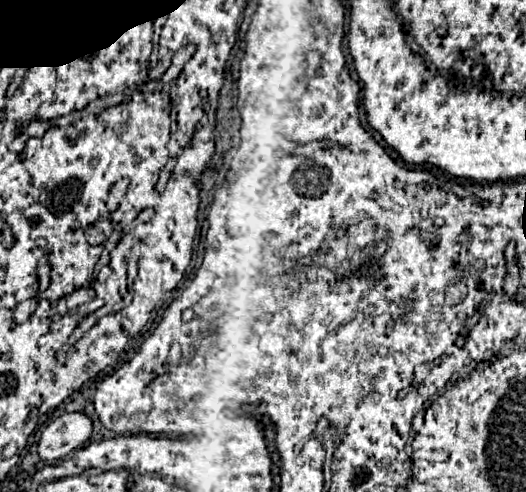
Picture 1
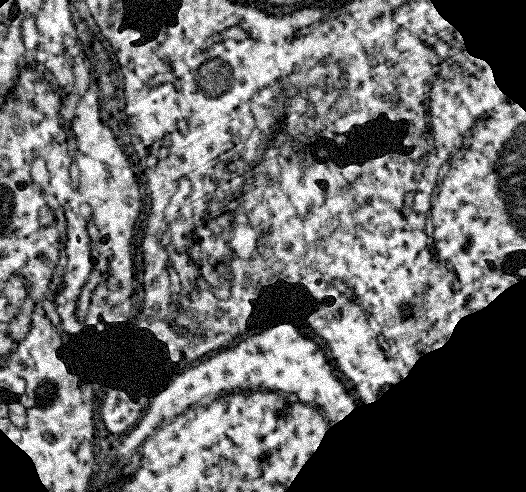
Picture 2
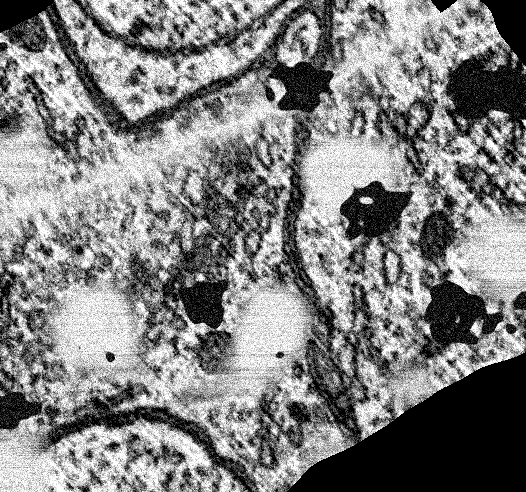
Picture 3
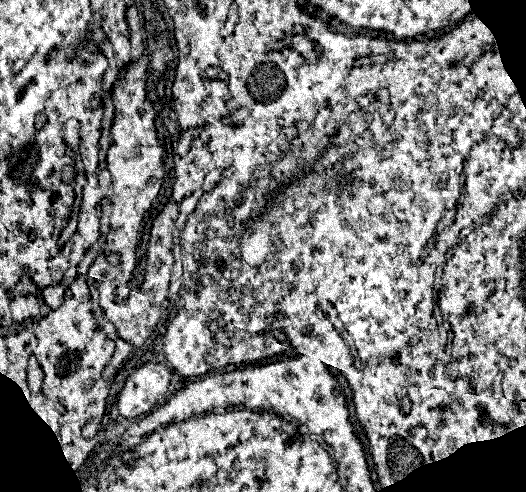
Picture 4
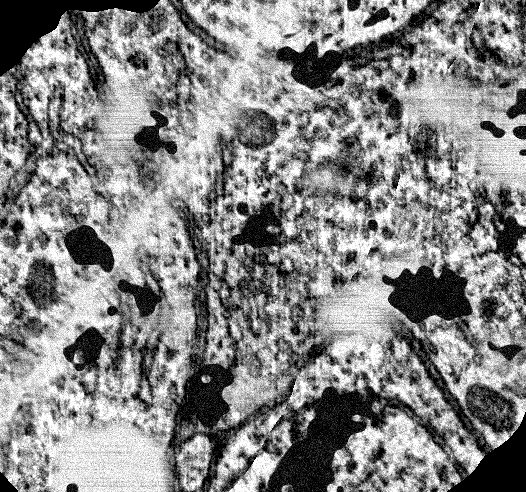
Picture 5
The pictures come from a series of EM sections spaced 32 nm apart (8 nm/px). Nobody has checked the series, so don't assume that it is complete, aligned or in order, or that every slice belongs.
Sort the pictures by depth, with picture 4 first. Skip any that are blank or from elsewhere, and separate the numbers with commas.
4, 2, 3, 1, 5

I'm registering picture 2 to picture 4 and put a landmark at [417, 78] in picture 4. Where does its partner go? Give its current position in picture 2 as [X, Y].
[360, 35]

